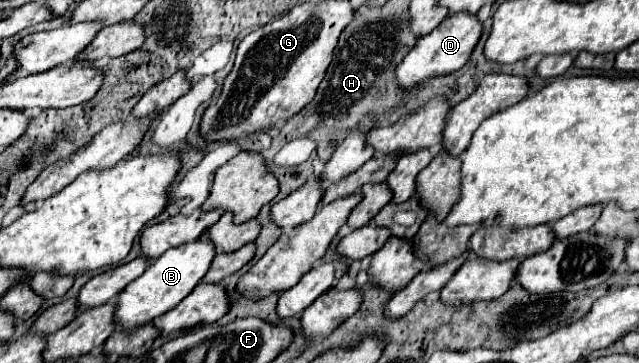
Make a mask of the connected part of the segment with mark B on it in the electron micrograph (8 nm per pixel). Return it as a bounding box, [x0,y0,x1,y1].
[115,235,217,331]

